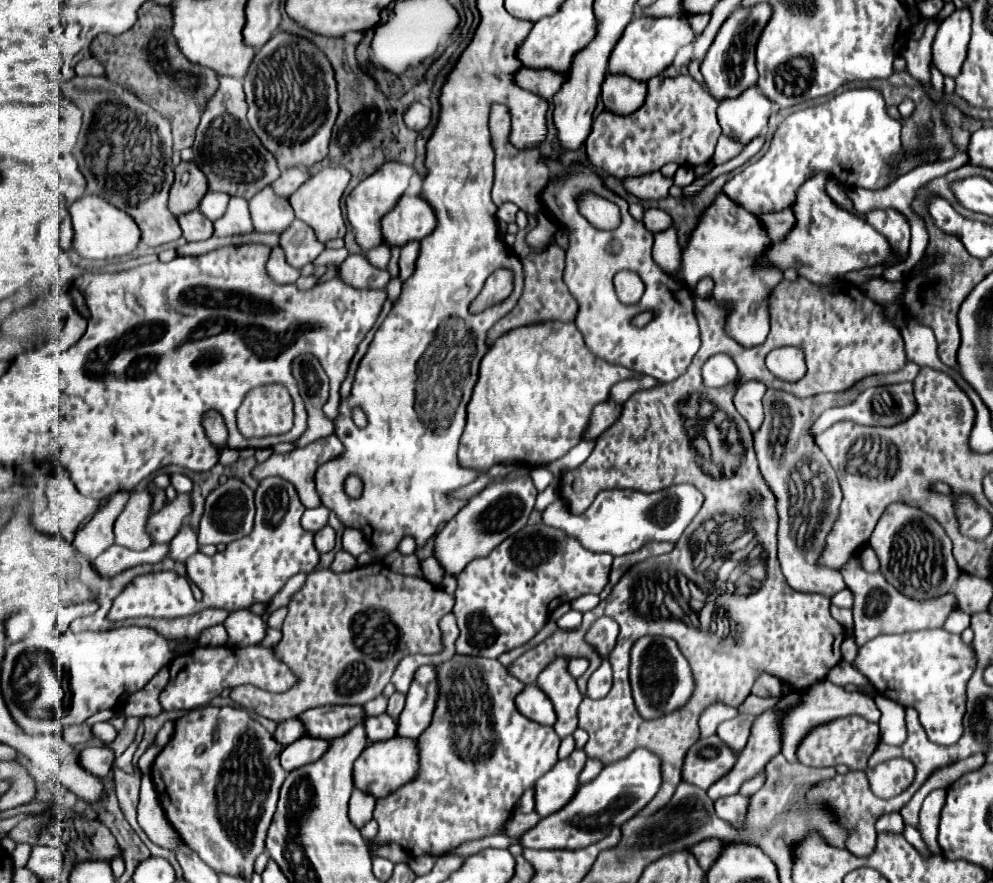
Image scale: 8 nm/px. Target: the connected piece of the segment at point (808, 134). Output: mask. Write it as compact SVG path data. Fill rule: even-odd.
M864 88L864 90L848 90L836 98L832 98L826 104L806 108L800 112L790 114L774 132L770 140L770 148L764 152L764 156L746 166L738 176L726 182L724 194L732 196L732 200L744 204L750 212L766 214L766 212L778 212L784 210L788 204L794 204L798 188L818 172L826 172L828 178L854 188L868 188L868 190L882 190L894 182L890 164L896 162L898 154L902 152L900 144L900 122L890 118L884 108L884 98L880 92Z

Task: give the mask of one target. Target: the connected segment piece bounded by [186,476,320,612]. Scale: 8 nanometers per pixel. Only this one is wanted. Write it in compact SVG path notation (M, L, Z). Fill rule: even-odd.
M278 476L264 478L256 490L254 530L240 540L230 542L224 552L218 552L214 556L196 552L186 560L188 578L202 590L202 606L204 608L224 608L224 610L232 612L232 610L248 608L250 604L256 604L256 602L270 602L272 596L278 594L292 576L296 576L300 572L310 574L318 566L320 554L314 548L314 534L300 526L300 518L302 518L304 510L306 508L302 506L302 502L290 482L286 482L284 478L278 478Z

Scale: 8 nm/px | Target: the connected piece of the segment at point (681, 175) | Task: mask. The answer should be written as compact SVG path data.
M680 166L678 170L676 170L676 174L674 174L674 184L676 186L680 186L680 188L684 188L688 182L692 182L696 176L694 176L694 172L692 172L692 168L690 166Z

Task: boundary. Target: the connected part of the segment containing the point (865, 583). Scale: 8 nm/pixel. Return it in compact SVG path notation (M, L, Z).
M852 558L844 568L842 576L846 586L854 592L854 640L856 646L866 644L868 640L880 636L880 634L904 634L924 628L942 628L948 614L956 608L956 600L952 600L952 594L940 596L940 600L932 600L932 604L916 604L916 600L904 598L904 594L896 592L880 572L868 574L860 558Z

